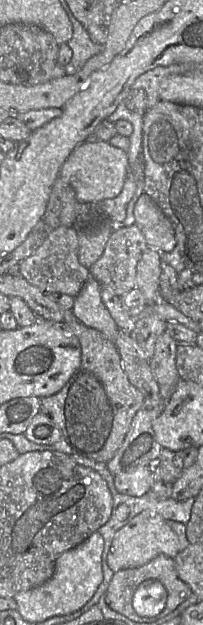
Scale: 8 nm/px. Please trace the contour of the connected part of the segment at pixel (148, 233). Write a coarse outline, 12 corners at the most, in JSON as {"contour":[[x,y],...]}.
{"contour":[[146,193],[133,214],[148,247],[175,248],[171,221]]}

